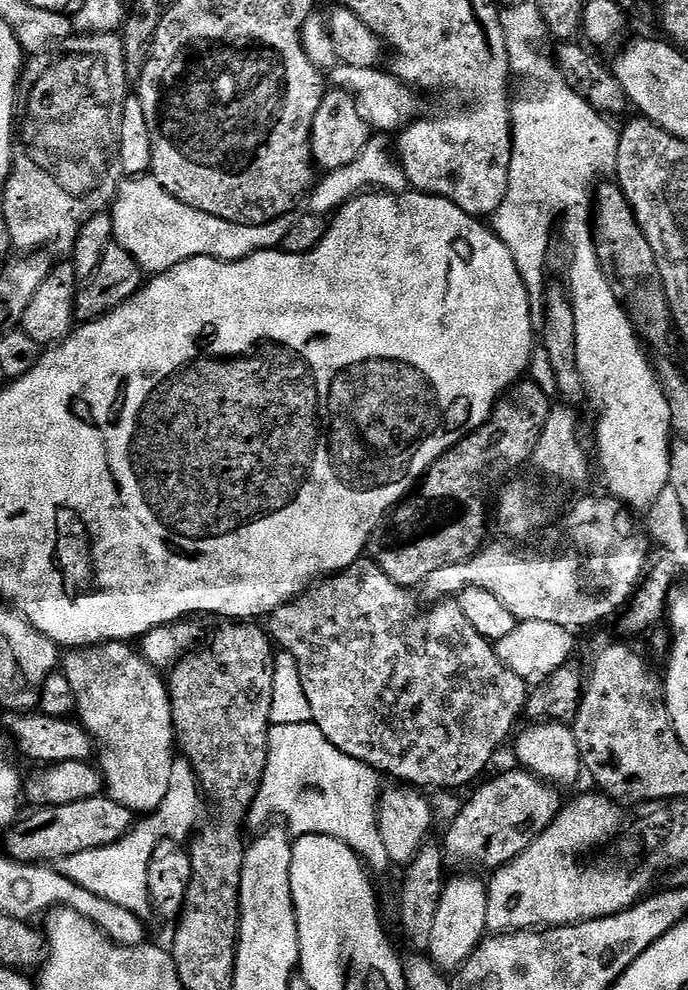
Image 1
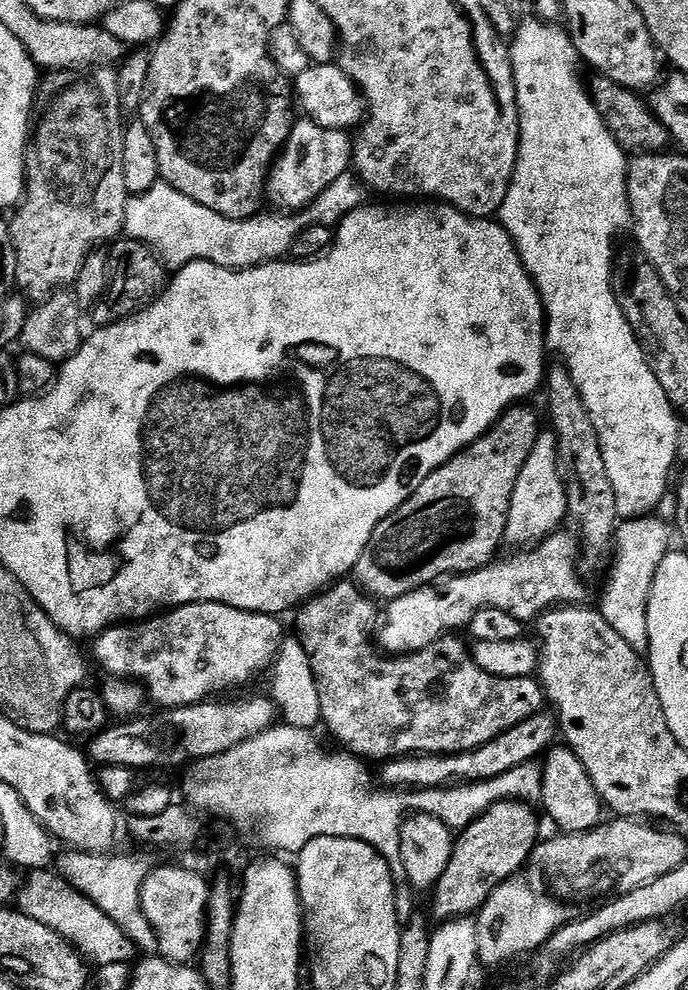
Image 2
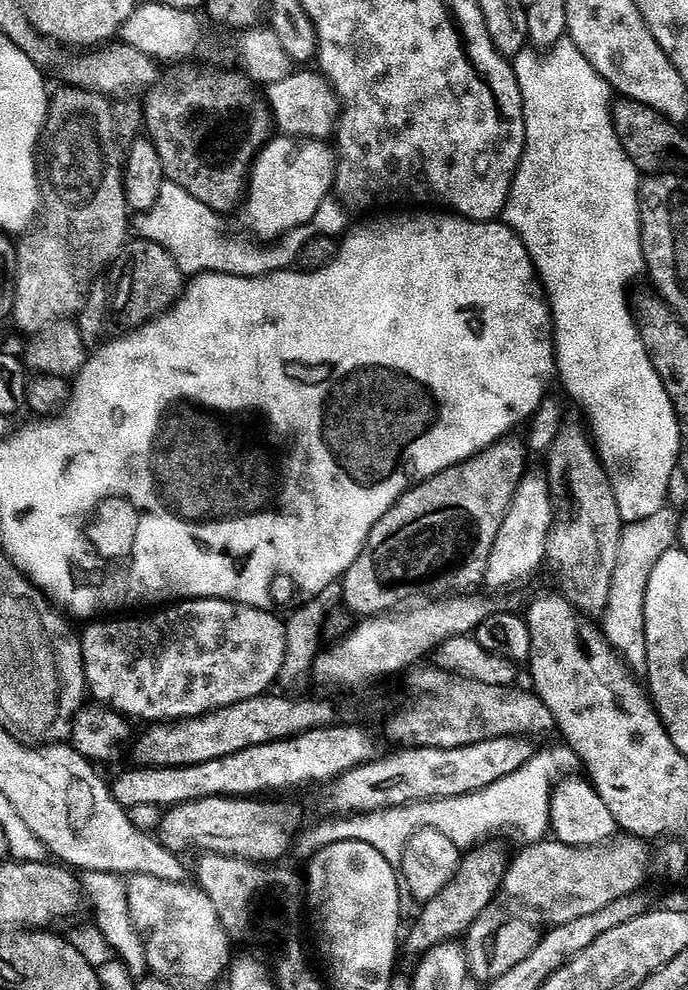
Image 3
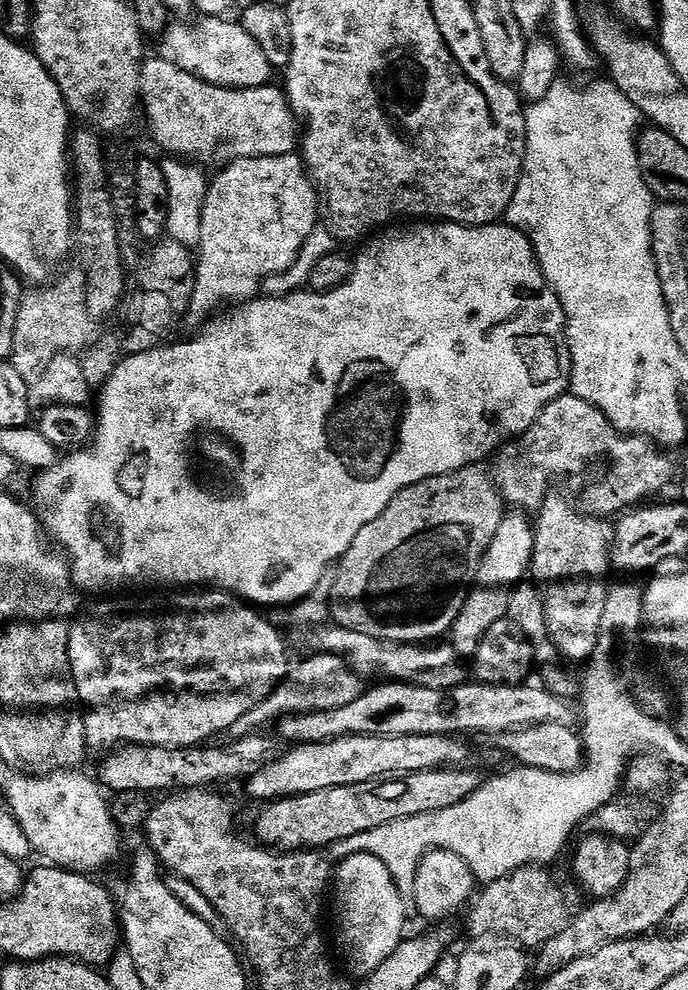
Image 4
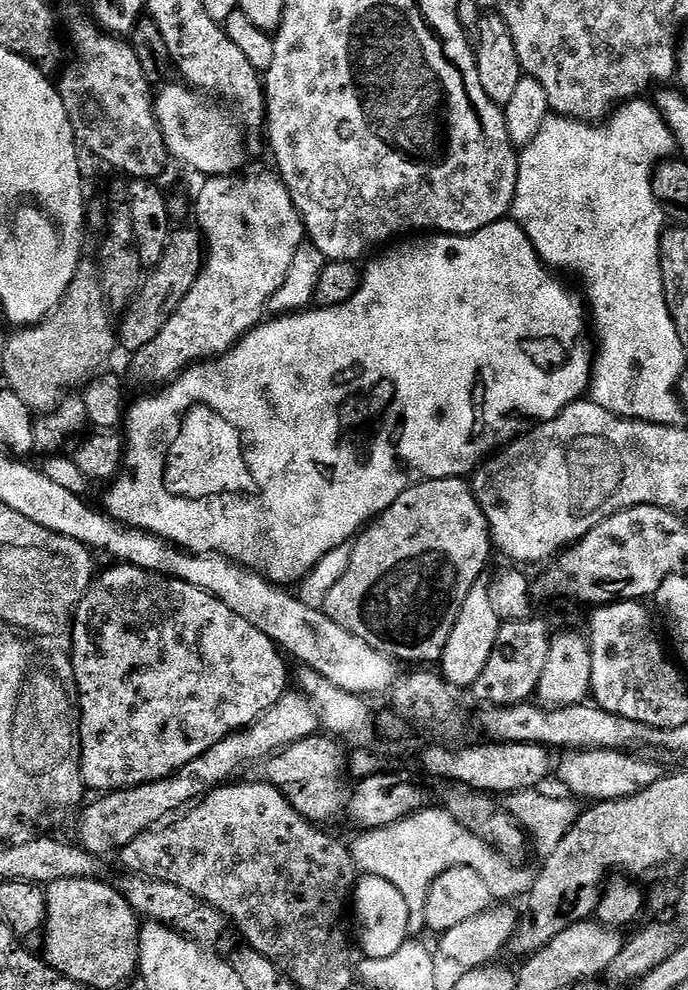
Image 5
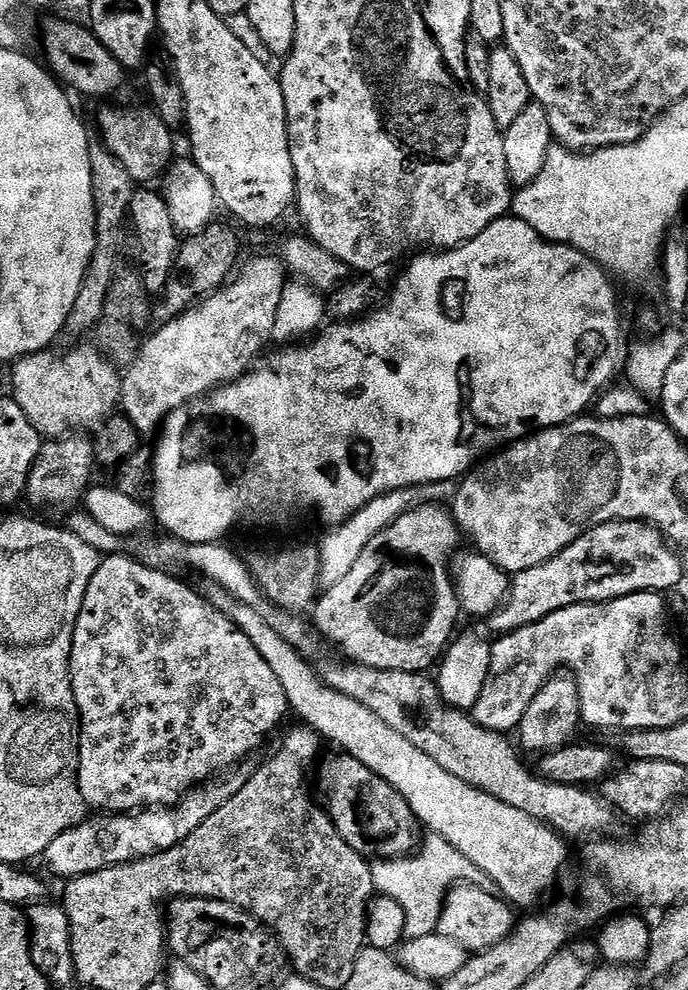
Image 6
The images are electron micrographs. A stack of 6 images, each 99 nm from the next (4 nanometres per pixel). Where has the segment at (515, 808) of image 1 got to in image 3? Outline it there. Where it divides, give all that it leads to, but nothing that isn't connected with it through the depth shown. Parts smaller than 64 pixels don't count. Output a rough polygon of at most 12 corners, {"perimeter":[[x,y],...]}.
{"perimeter":[[472,850],[407,929],[415,958],[467,937],[501,891],[506,860]]}

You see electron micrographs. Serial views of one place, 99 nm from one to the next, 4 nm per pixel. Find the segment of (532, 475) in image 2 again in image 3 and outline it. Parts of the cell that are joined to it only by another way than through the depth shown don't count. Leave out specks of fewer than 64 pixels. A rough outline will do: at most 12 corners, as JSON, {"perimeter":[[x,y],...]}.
{"perimeter":[[525,475],[494,538],[484,584],[512,588],[546,564],[552,499]]}

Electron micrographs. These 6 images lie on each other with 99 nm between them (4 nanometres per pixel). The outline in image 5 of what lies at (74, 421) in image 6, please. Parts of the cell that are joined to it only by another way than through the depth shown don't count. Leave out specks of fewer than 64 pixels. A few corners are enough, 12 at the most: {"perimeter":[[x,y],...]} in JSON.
{"perimeter":[[101,285],[8,336],[2,376],[33,413],[93,379],[118,340]]}

